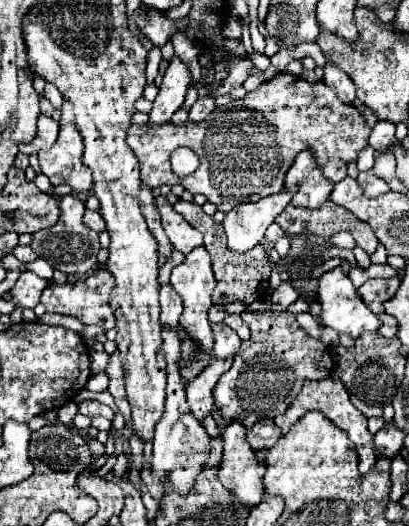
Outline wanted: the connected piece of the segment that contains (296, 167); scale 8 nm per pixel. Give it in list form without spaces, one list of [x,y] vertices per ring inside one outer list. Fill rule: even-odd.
[[[304,150],[298,154],[286,174],[286,188],[298,188],[292,198],[294,206],[318,208],[328,200],[330,192],[334,190],[334,182],[326,182],[322,170],[318,170],[318,162],[314,162],[314,154],[310,154],[310,150]]]

